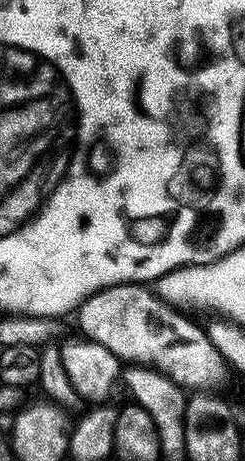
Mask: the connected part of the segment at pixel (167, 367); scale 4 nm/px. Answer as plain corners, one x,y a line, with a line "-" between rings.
141,283
100,289
76,308
77,315
78,327
87,340
99,343
127,364
145,365
162,372
183,389
209,388
211,376
224,370
222,354
212,345
209,334
186,316
189,314
171,307

